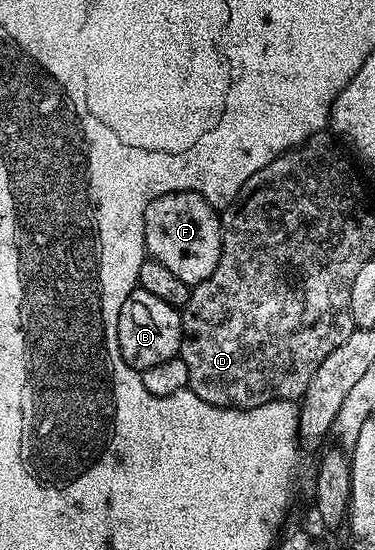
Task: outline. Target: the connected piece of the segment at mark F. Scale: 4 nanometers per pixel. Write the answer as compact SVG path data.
M171 192L146 210L144 247L153 260L162 262L178 279L195 286L210 278L220 261L221 213L198 192Z

